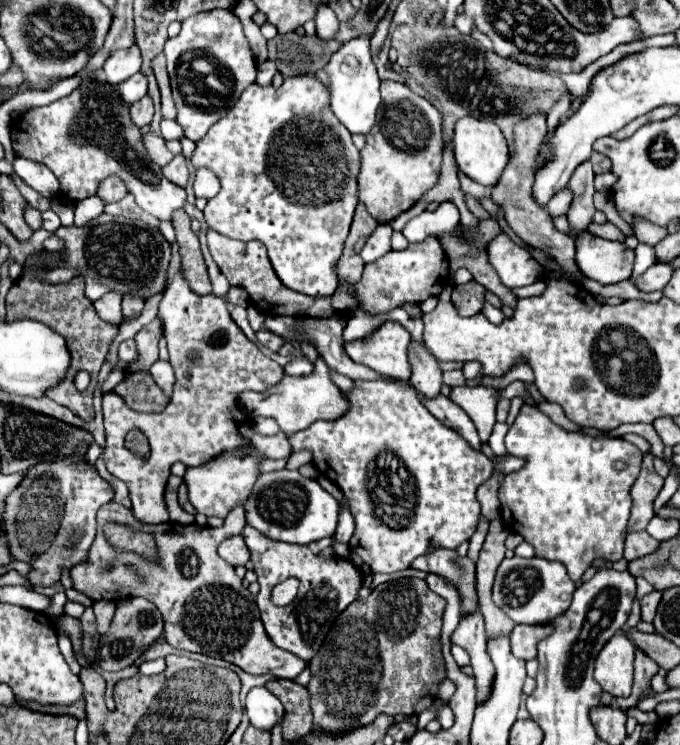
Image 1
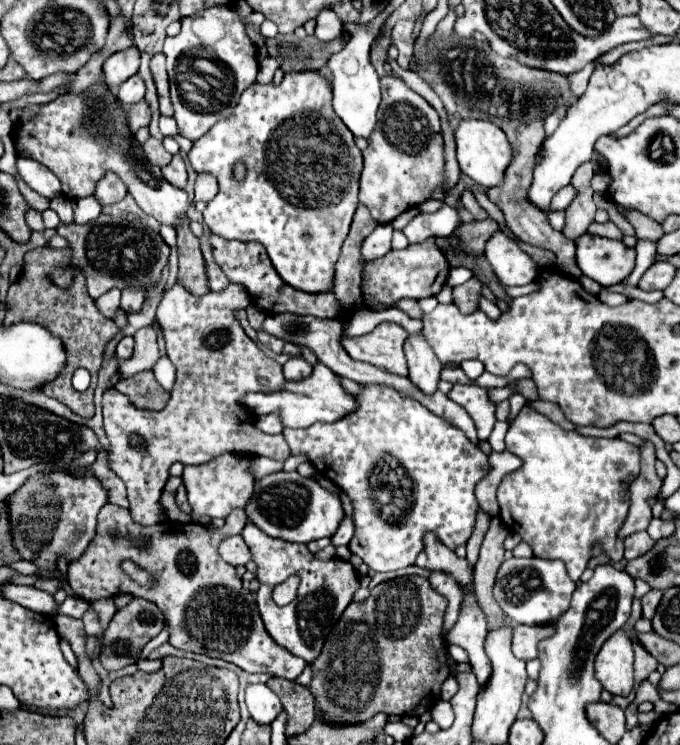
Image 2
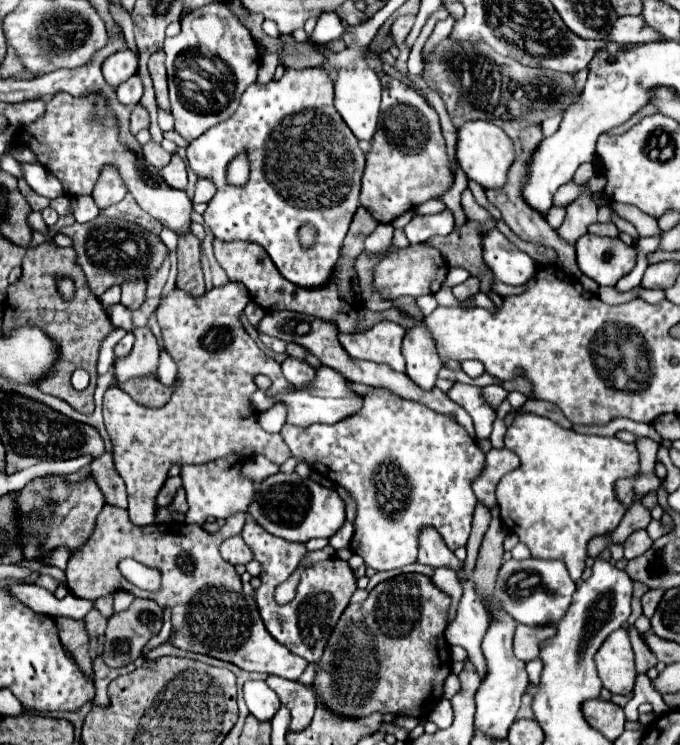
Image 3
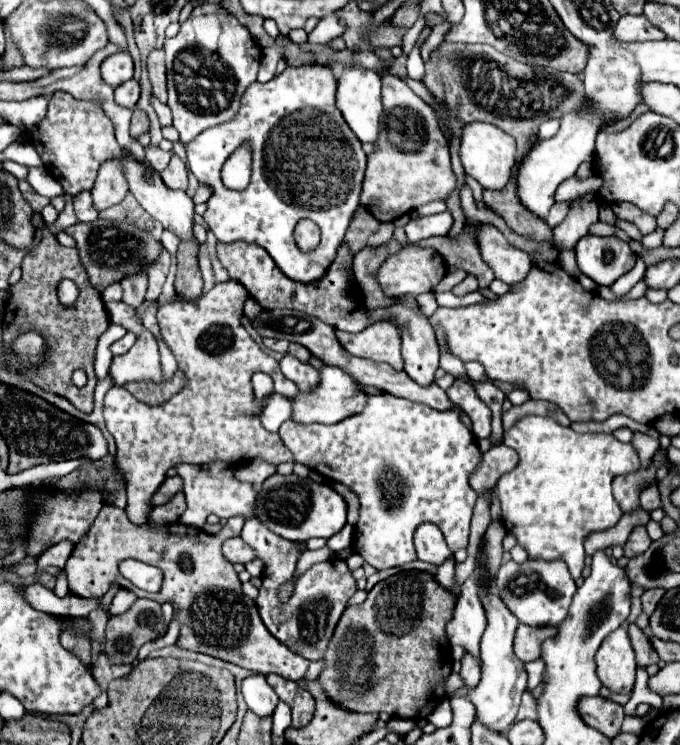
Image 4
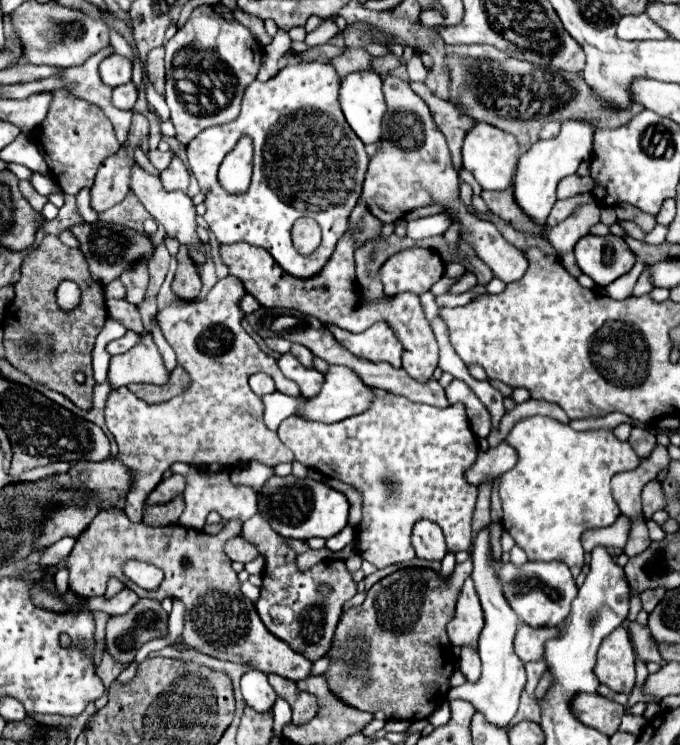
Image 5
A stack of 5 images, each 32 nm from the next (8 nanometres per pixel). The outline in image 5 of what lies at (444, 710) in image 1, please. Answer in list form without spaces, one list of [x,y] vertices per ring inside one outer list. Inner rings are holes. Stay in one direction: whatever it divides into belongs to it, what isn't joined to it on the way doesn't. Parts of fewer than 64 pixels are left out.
[[[444,702],[444,704],[428,718],[428,722],[430,722],[432,726],[442,726],[442,724],[448,722],[448,718],[450,718],[450,708],[448,708],[448,702]]]

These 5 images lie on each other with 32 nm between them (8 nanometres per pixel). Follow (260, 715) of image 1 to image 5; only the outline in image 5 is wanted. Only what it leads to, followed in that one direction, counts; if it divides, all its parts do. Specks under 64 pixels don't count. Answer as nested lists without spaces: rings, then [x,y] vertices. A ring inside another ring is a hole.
[[[242,664],[242,666],[244,666],[244,674],[240,680],[240,686],[242,686],[242,696],[246,704],[252,706],[256,712],[270,710],[276,700],[276,692],[270,686],[266,674],[260,672],[258,668],[252,668],[252,664]]]

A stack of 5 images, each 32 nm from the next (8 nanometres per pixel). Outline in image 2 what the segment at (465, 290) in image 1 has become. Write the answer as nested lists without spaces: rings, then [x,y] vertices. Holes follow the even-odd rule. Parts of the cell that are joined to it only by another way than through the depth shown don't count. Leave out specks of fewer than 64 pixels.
[[[468,280],[454,288],[454,302],[462,312],[472,312],[478,308],[478,296],[480,296],[482,282],[480,280]]]

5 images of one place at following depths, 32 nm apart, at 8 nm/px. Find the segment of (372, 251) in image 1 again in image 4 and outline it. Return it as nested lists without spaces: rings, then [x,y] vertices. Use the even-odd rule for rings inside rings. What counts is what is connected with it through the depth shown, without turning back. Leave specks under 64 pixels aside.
[[[388,222],[388,224],[380,224],[378,232],[374,236],[368,238],[368,246],[380,246],[380,244],[386,244],[390,238],[392,238],[392,232],[394,232],[394,224]]]

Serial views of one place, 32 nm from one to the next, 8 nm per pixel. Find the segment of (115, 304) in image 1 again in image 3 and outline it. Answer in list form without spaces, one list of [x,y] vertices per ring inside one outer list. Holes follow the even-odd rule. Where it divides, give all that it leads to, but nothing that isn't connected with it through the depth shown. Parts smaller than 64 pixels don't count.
[[[112,286],[106,294],[102,294],[100,296],[100,302],[102,302],[102,306],[104,306],[104,310],[108,312],[108,306],[110,304],[116,304],[120,300],[120,286]],[[106,298],[106,300],[104,300]]]

